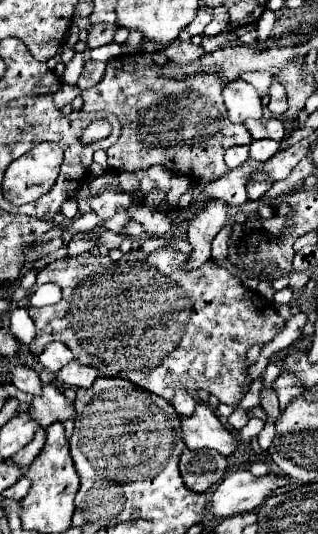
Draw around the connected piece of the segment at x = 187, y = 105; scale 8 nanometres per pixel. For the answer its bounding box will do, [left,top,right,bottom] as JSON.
[82,40,252,182]

